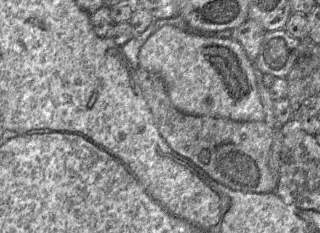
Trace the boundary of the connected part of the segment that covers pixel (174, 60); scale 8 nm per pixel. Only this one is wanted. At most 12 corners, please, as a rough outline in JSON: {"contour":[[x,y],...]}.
{"contour":[[166,25],[139,68],[182,113],[266,118],[235,39]]}

